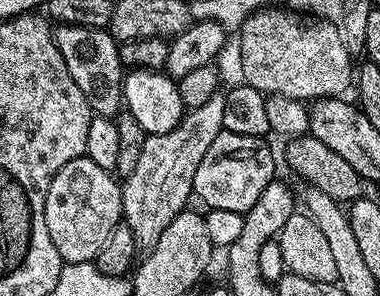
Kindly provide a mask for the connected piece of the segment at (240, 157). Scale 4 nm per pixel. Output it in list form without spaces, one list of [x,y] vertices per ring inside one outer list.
[[[223,131],[216,135],[212,147],[200,159],[200,167],[196,167],[193,196],[207,205],[207,210],[234,211],[245,215],[260,199],[264,187],[275,180],[274,153],[266,146],[267,142],[260,137],[236,135]]]

